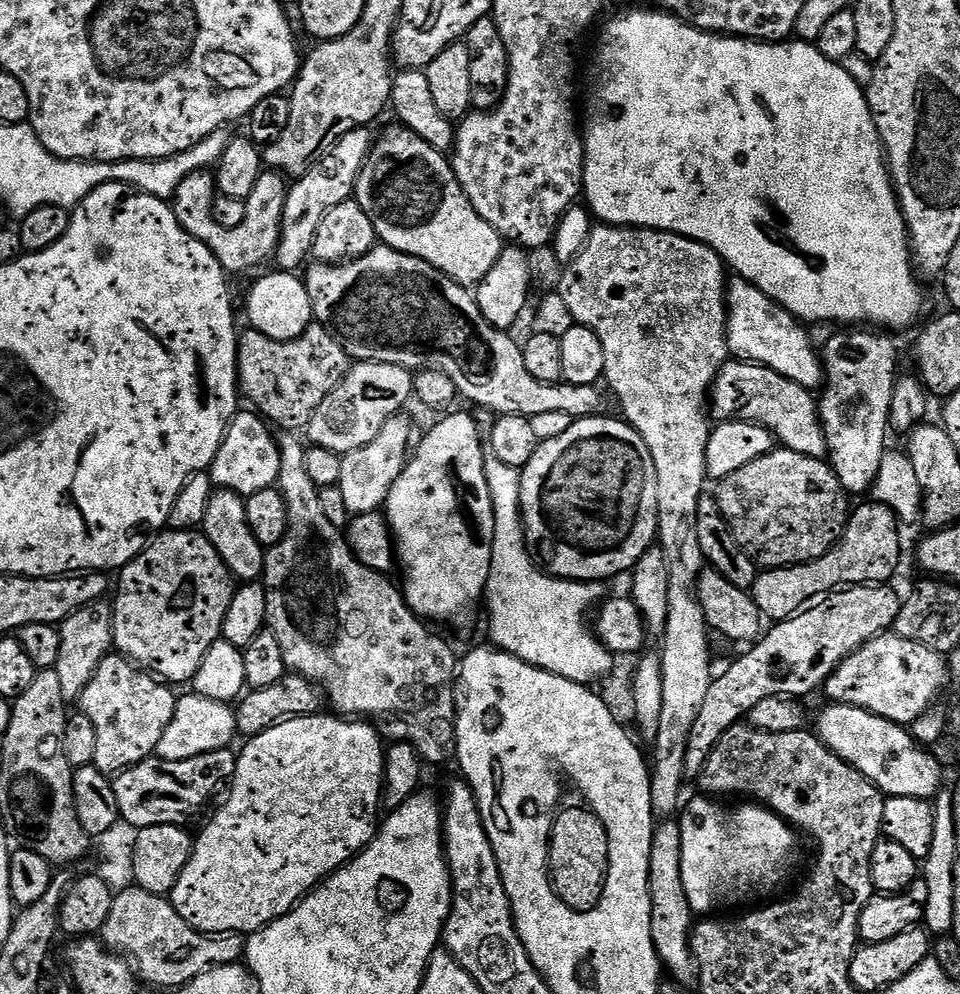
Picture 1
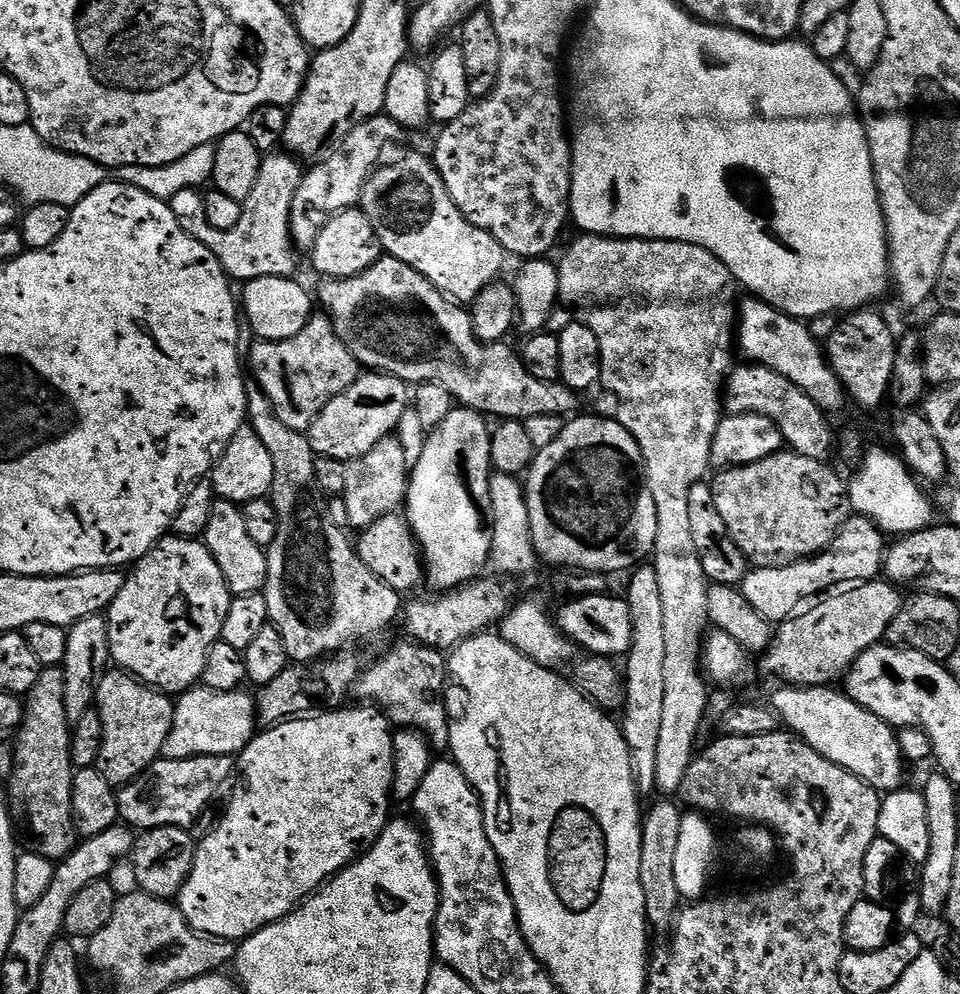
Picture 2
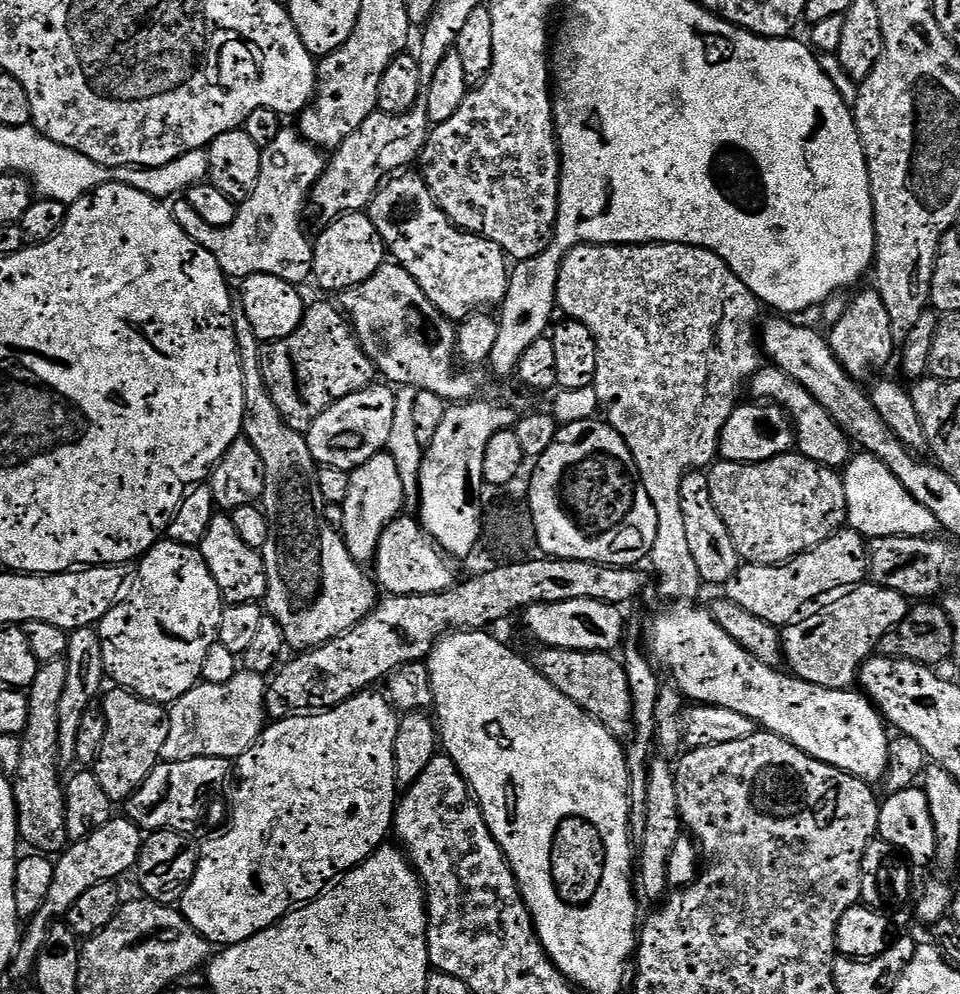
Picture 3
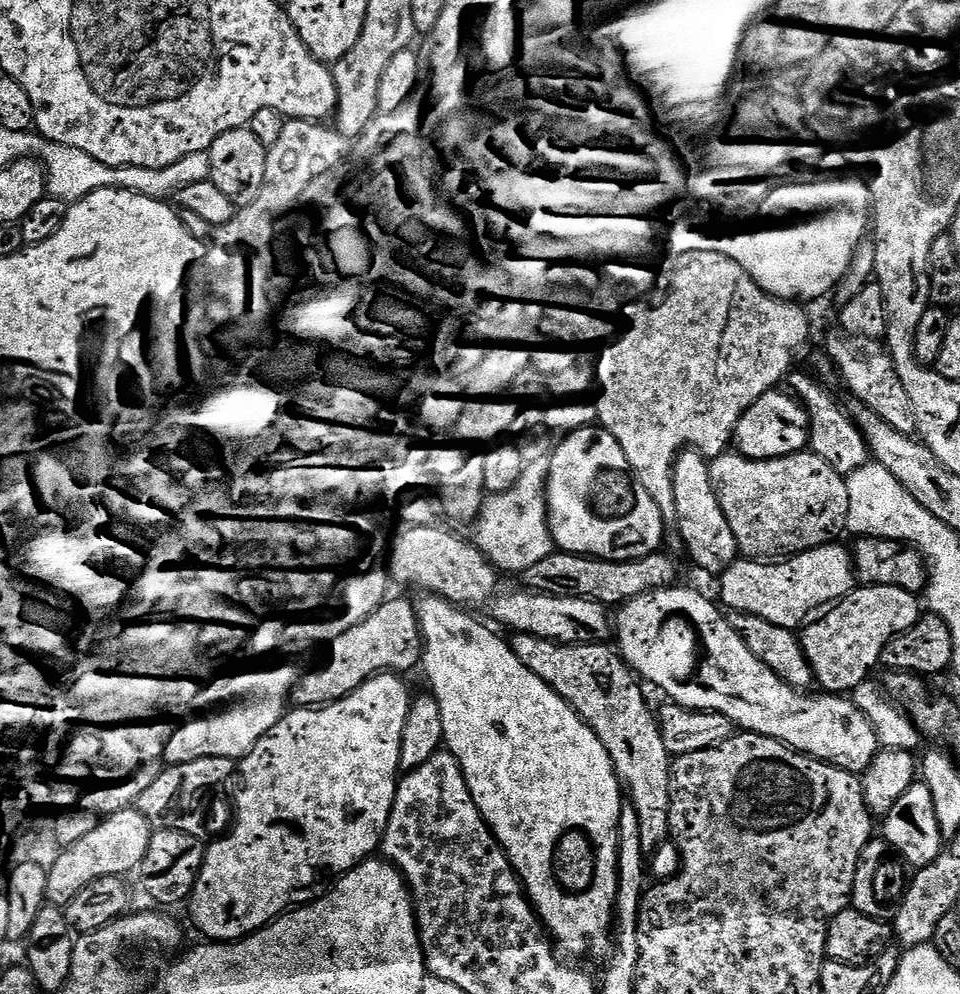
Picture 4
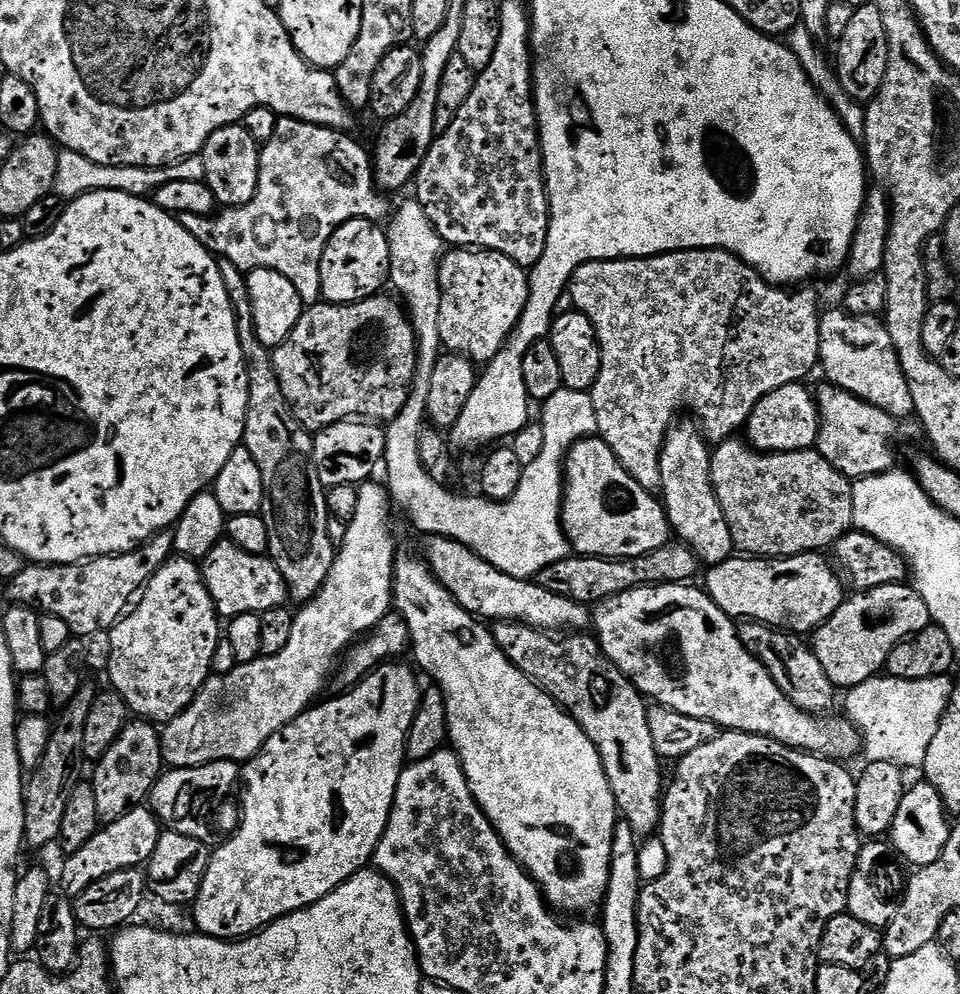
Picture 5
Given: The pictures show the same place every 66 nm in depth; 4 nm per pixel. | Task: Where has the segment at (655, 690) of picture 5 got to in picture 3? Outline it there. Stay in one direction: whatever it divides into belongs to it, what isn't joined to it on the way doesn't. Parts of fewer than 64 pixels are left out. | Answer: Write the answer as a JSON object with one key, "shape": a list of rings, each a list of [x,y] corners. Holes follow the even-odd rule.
{"shape":[[[672,602],[667,607],[665,612],[660,612],[653,618],[652,633],[648,636],[646,648],[651,659],[665,673],[668,671],[672,675],[671,683],[679,688],[689,701],[722,706],[726,710],[734,710],[737,714],[746,714],[746,718],[754,721],[763,731],[789,740],[810,758],[849,772],[859,780],[877,782],[876,780],[883,781],[887,777],[890,767],[889,729],[884,717],[877,712],[876,705],[867,696],[856,690],[814,686],[805,680],[796,679],[791,674],[783,676],[780,673],[782,671],[764,665],[726,634],[707,607],[696,608],[700,606],[692,602]]]}

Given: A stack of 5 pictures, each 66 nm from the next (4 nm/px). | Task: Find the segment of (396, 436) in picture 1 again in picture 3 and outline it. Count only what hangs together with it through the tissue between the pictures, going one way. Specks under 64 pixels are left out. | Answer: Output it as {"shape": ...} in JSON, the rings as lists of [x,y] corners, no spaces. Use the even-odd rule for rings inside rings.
{"shape":[[[387,450],[370,458],[370,462],[352,469],[350,491],[342,505],[344,517],[341,518],[339,527],[353,558],[361,562],[371,561],[376,555],[378,538],[382,538],[382,532],[388,523],[401,515],[405,508],[402,474],[398,474],[398,462]]]}

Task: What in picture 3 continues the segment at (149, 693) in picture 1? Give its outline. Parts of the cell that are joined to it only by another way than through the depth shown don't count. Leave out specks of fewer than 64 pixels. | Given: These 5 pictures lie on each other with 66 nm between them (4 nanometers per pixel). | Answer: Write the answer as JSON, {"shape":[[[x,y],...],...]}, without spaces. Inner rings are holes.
{"shape":[[[116,686],[111,690],[113,692],[105,691],[102,696],[102,704],[104,700],[104,741],[98,744],[94,771],[106,798],[110,798],[113,805],[120,806],[132,797],[134,790],[138,790],[138,786],[142,786],[142,782],[150,778],[156,765],[161,763],[162,746],[166,746],[166,734],[170,734],[169,709],[163,704],[154,703],[153,700],[143,700],[140,696],[135,696],[127,688]]]}

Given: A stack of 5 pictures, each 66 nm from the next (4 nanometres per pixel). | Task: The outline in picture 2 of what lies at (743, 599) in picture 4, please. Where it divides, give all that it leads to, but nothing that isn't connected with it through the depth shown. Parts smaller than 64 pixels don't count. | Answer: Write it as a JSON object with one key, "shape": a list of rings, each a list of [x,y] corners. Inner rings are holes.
{"shape":[[[852,514],[836,535],[836,539],[823,552],[790,566],[752,568],[744,574],[742,591],[746,600],[762,618],[769,622],[783,622],[797,615],[798,609],[813,598],[823,597],[841,586],[856,586],[861,582],[877,579],[884,567],[885,551],[885,533],[877,528],[873,520]]]}

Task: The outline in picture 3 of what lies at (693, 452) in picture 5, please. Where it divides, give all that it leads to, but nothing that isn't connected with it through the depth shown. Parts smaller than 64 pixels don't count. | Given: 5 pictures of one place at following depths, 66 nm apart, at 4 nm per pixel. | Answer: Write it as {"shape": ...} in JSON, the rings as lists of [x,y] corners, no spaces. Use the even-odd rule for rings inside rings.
{"shape":[[[703,471],[690,472],[682,482],[682,515],[686,521],[690,554],[698,565],[705,585],[728,585],[736,577],[742,561],[734,546],[734,538],[730,538],[730,530],[726,530],[726,522],[722,522],[722,514],[718,514],[714,507],[714,498],[710,498],[710,482]]]}

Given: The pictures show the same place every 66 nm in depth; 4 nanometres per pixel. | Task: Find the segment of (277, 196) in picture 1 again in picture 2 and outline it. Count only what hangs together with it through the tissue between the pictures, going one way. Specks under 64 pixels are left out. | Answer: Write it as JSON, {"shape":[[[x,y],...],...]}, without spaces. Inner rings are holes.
{"shape":[[[277,150],[265,155],[254,193],[256,208],[245,207],[234,230],[214,230],[210,226],[204,209],[204,196],[197,189],[187,188],[174,194],[170,207],[174,218],[178,218],[178,226],[205,244],[233,281],[247,282],[263,276],[295,277],[298,252],[292,243],[290,214],[294,206],[294,194],[298,194],[298,186],[304,179],[304,174],[301,161],[291,154]]]}

